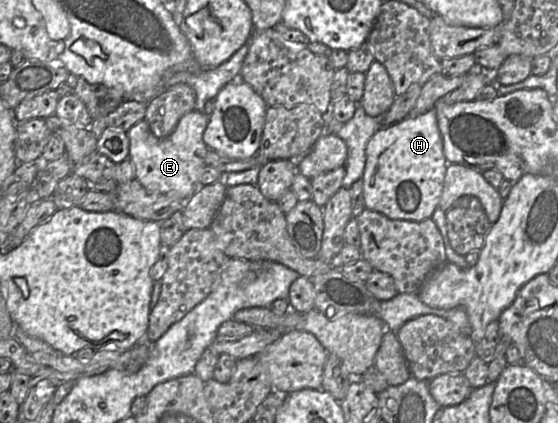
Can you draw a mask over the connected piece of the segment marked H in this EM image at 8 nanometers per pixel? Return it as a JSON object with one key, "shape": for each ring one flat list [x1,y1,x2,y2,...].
{"shape":[[435,108,415,118,381,127,366,147,362,180,365,208,392,219,421,221,437,208,444,185,447,159]]}

